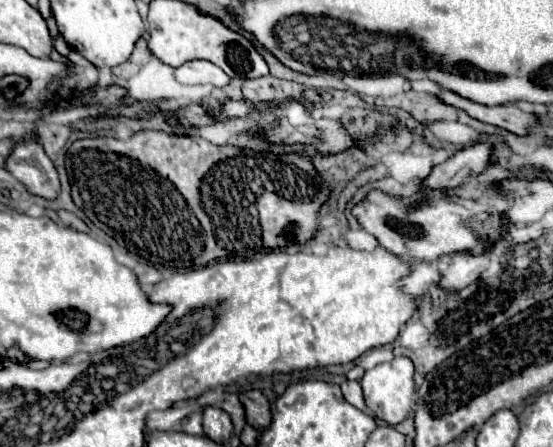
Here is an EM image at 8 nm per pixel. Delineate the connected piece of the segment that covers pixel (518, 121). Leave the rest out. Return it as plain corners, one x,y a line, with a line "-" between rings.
440,88
436,96
444,104
450,104
454,108
460,108
460,110
464,110
468,116
472,116
476,120
488,122
488,124
494,124
494,126
500,126
500,128
504,128
504,130
508,130
512,134
524,136
526,134
526,126
534,126
536,124
534,114
522,112
522,110
518,110
512,104
484,106
484,104
476,104
472,100
466,100
462,96
458,96
456,92
450,92
450,90
444,90
444,88

